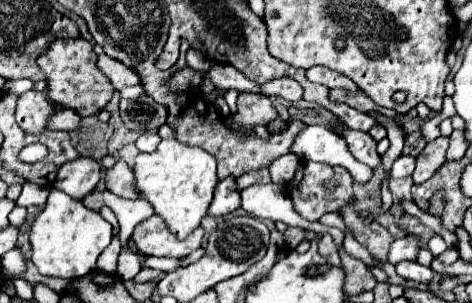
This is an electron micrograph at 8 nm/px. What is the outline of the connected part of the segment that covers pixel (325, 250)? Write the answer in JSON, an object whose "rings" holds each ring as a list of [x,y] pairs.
{"rings":[[[328,233],[320,237],[320,241],[318,241],[318,253],[320,253],[322,257],[326,257],[328,263],[340,267],[340,255],[338,255],[338,249],[336,249],[336,245],[332,243],[332,237],[330,237]]]}

